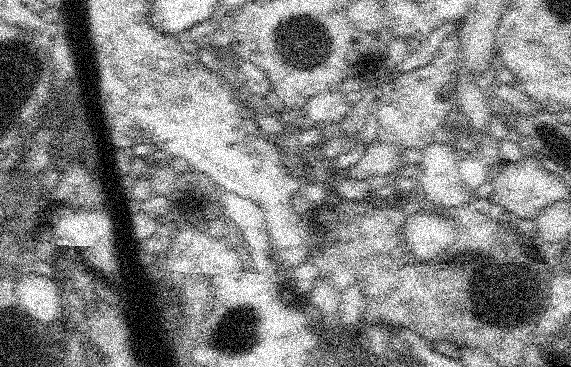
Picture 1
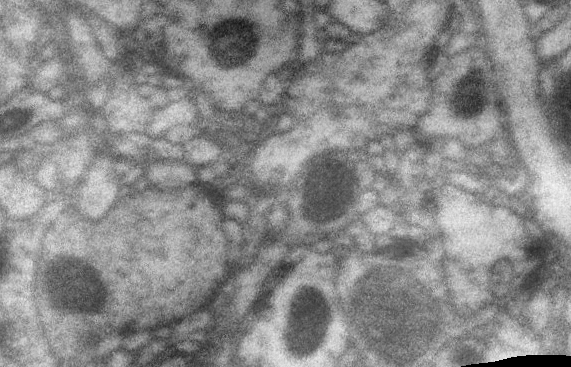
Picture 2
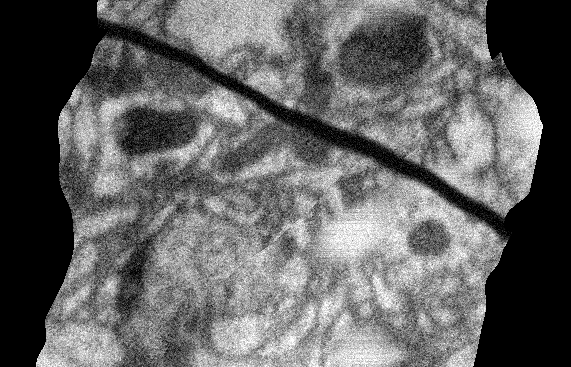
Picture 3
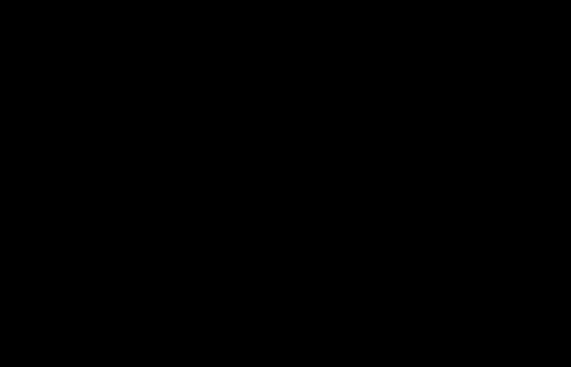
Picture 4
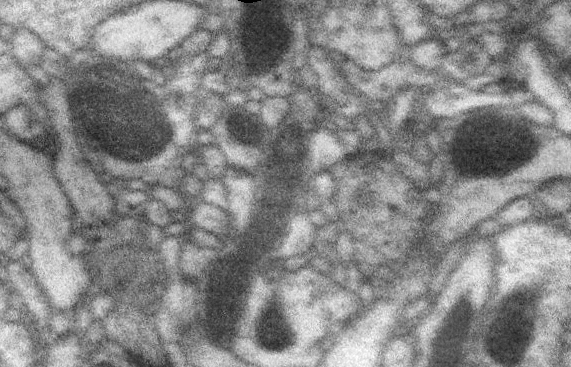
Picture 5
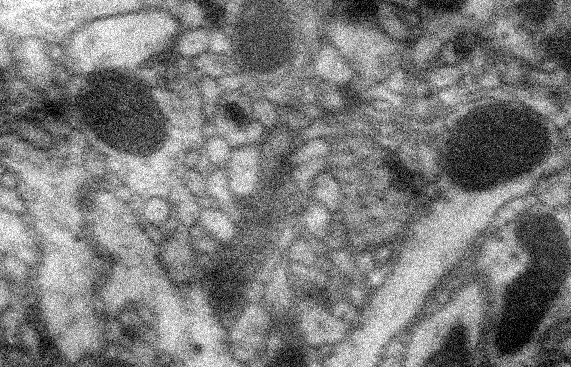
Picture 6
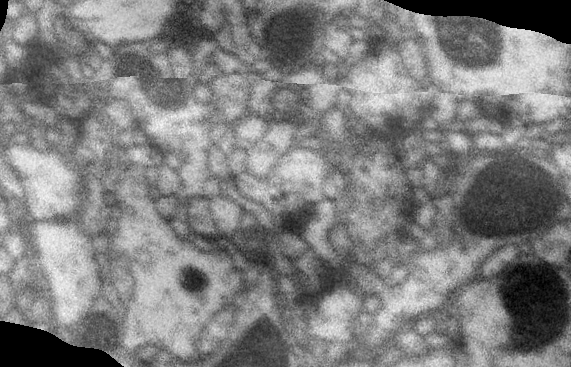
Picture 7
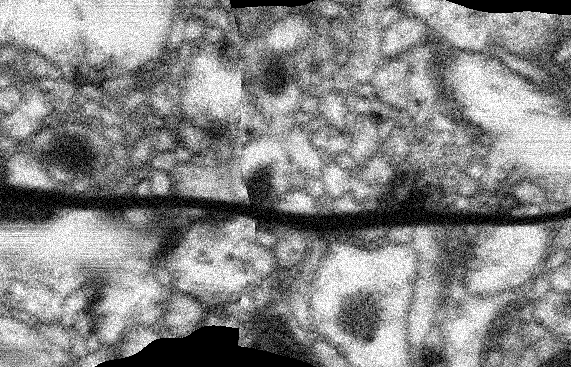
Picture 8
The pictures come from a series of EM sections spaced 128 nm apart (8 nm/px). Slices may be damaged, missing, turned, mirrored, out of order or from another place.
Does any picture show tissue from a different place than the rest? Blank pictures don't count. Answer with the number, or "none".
none

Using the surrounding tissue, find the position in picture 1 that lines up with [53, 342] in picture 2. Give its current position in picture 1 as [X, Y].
[520, 348]

